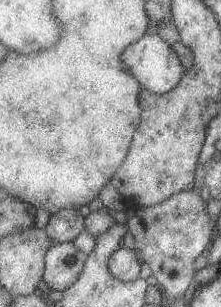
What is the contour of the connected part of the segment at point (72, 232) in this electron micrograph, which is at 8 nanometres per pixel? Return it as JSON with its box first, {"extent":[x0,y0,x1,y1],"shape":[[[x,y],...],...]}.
{"extent":[46,208,87,244],"shape":[[[79,208],[64,209],[52,214],[46,229],[56,244],[69,243],[87,229],[87,217],[82,216]]]}

